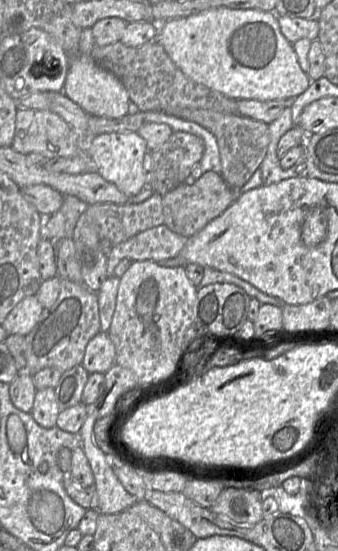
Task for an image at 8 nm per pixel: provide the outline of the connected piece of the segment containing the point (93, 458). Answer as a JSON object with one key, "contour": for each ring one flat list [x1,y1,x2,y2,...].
{"contour":[[95,403,87,406,87,417,80,429,81,447,88,459,94,476,97,493,97,511,99,514,115,514,125,511,136,503,120,483,112,466,106,460,106,454,100,450,93,439,93,427,97,420]]}

